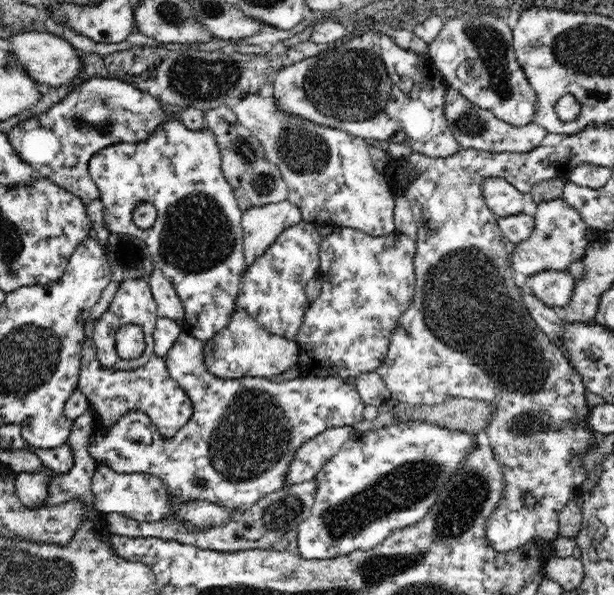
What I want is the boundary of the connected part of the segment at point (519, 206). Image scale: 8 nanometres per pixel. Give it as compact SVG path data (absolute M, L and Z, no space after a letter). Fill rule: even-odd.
M486 177L482 181L482 197L488 212L507 217L523 212L523 192L503 177Z

